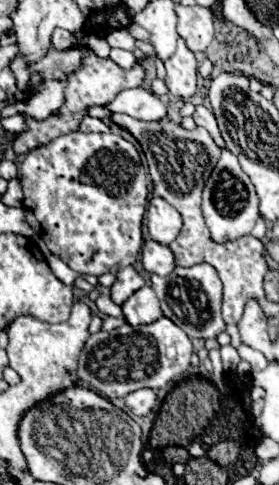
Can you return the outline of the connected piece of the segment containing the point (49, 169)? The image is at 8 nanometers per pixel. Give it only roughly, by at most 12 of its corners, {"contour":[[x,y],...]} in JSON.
{"contour":[[132,143],[32,149],[28,225],[82,275],[136,263],[148,205]]}

